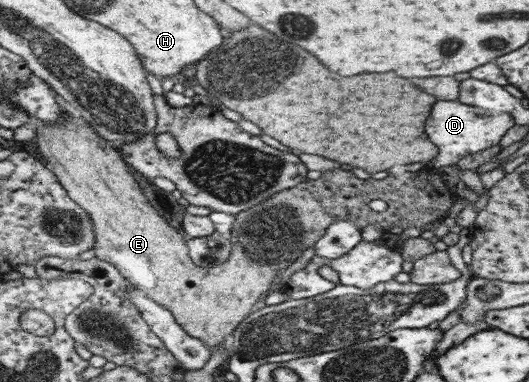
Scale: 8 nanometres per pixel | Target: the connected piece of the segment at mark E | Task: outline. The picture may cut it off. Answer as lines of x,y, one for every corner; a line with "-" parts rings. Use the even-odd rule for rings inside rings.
69,110
65,112
63,124
37,123
36,128
36,136
32,141
42,158
65,190
66,196
85,212
93,224
95,246
92,249
95,258
113,265
131,285
145,293
156,304
163,306
183,332
201,340
210,352
221,346
225,338
232,334
235,326
249,315
249,311
255,309
259,299
269,292
275,274
299,258
307,247
323,235
324,228
337,219
351,220
360,231
367,224
378,225
384,235
389,236
388,230
393,225
400,226
403,230
411,226
421,230
426,224
430,226
434,220
442,221
454,202
454,197
445,198
445,194
438,194
431,189
429,168
423,168
413,174
405,172
403,176
397,176
397,182
389,178
361,180
345,170
325,172
317,180
305,180
294,188
276,192
263,203
235,215
230,235
232,254
221,264
200,267
193,264
188,256
186,237
180,230
167,224
146,202
142,191
128,172
128,165
122,160
119,150
111,142
97,135
83,118
-
371,200
383,201
387,209
384,212
373,212
368,206

